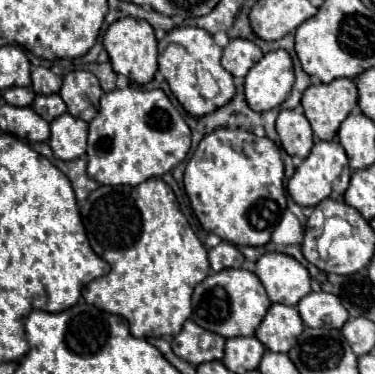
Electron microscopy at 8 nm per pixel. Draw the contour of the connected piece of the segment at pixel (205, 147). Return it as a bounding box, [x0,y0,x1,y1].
[184,129,286,245]

